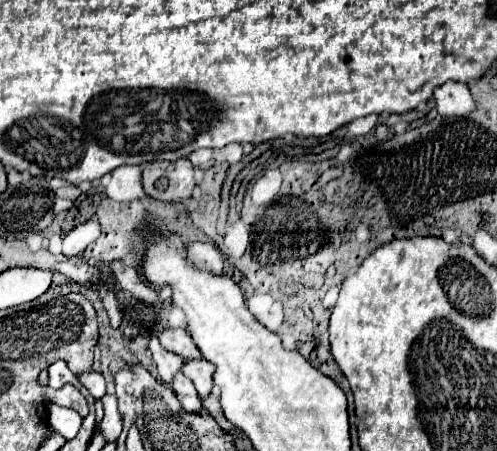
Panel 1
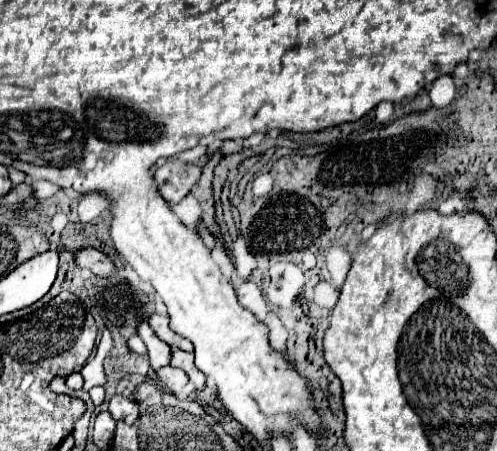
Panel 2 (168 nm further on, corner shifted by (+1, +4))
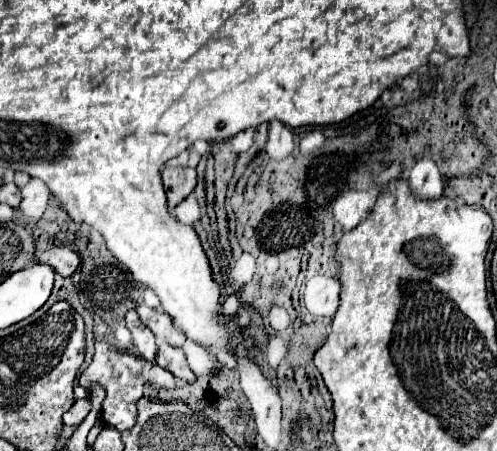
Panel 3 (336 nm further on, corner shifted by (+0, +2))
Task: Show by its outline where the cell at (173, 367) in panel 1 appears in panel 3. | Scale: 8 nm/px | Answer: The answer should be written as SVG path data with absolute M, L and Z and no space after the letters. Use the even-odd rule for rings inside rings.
M129 310L125 316L125 324L133 334L133 344L139 350L141 358L155 362L155 354L157 354L157 346L155 346L155 336L153 332L149 332L149 328L139 320L135 310Z

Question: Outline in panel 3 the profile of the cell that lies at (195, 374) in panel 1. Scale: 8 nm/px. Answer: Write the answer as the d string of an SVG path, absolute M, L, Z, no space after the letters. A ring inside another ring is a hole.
M161 344L159 352L157 352L157 364L161 368L169 370L175 378L179 378L183 382L193 384L197 380L195 374L191 372L191 368L187 364L187 358L185 358L181 348L175 348L175 346L169 346L169 344Z

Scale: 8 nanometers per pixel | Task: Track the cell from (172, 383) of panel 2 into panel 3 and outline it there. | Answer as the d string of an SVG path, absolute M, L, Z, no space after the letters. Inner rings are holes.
M95 342L93 362L79 376L79 384L83 388L89 388L91 382L99 382L107 390L107 396L105 396L105 402L103 402L103 420L109 426L115 426L119 432L123 432L127 428L133 428L133 424L137 422L136 404L143 396L144 385L147 382L151 382L151 384L175 384L175 378L173 378L171 372L163 370L157 364L151 364L151 362L141 360L139 356L133 356L133 354L127 354L127 352L115 352L105 342Z

